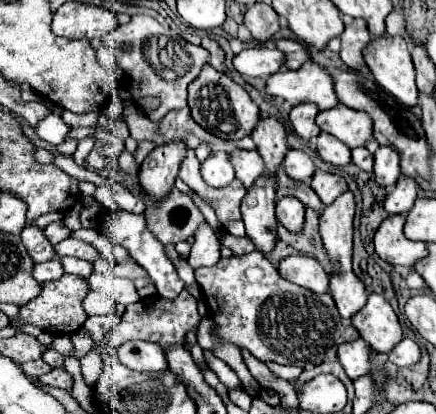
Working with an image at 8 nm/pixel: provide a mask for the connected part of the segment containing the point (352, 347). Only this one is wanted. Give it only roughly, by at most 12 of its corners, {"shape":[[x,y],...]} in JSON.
{"shape":[[363,339],[337,349],[349,379],[371,371],[371,349]]}

